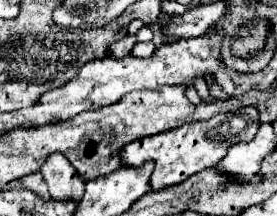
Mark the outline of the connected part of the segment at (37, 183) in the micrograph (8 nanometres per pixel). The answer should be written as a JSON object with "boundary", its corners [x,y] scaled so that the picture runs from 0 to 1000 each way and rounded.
{"boundary":[[[130,792],[123,810],[94,810],[94,819],[79,819],[79,829],[72,829],[72,847],[79,847],[79,866],[87,866],[87,875],[108,875],[108,884],[137,894],[137,903],[144,903],[144,912],[159,912],[159,921],[173,921],[173,912],[181,912],[173,866],[166,866],[166,847],[159,847],[159,829],[152,829],[152,801],[144,801],[144,792]]]}

